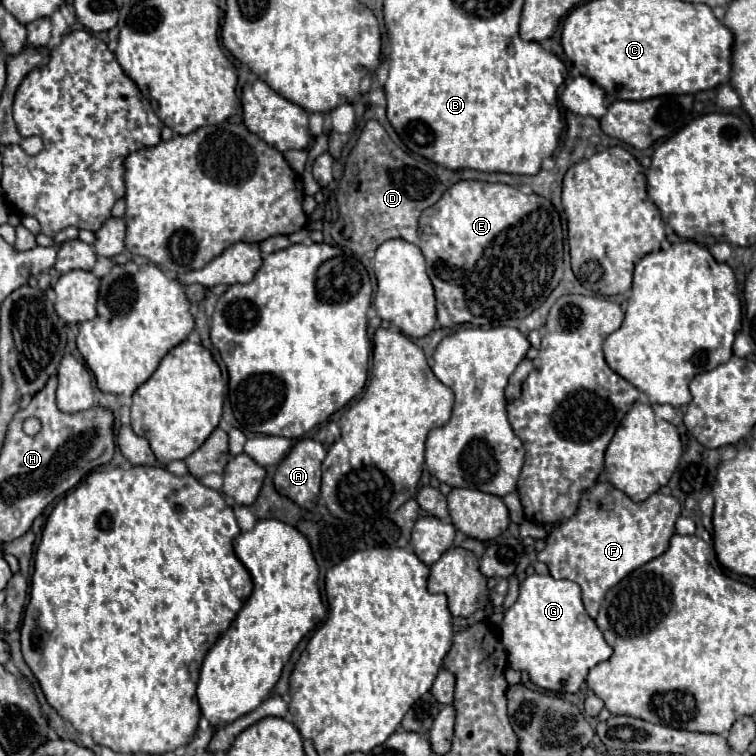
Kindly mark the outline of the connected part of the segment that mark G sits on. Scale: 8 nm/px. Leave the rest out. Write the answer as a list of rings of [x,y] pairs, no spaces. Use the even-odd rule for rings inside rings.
[[[539,574],[527,576],[521,582],[517,602],[509,610],[505,610],[501,624],[501,640],[507,648],[509,668],[529,672],[533,684],[553,692],[577,692],[583,680],[587,678],[589,668],[593,668],[603,660],[609,660],[613,652],[609,644],[603,640],[603,634],[599,632],[597,624],[585,614],[581,602],[581,588],[571,580],[555,580],[551,576],[539,576]]]

